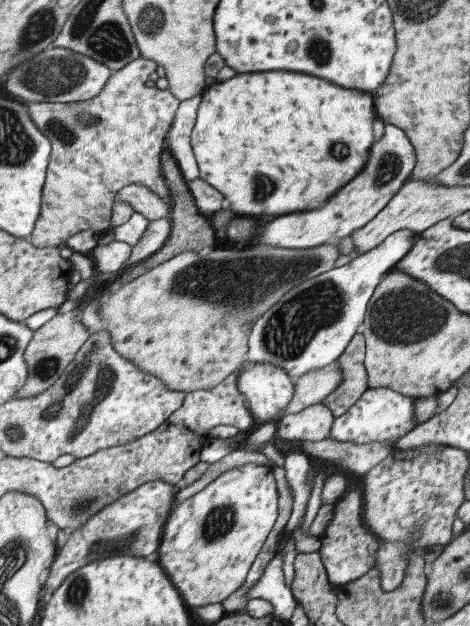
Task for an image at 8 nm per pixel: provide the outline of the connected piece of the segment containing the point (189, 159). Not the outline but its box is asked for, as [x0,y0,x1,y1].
[165,92,203,182]

